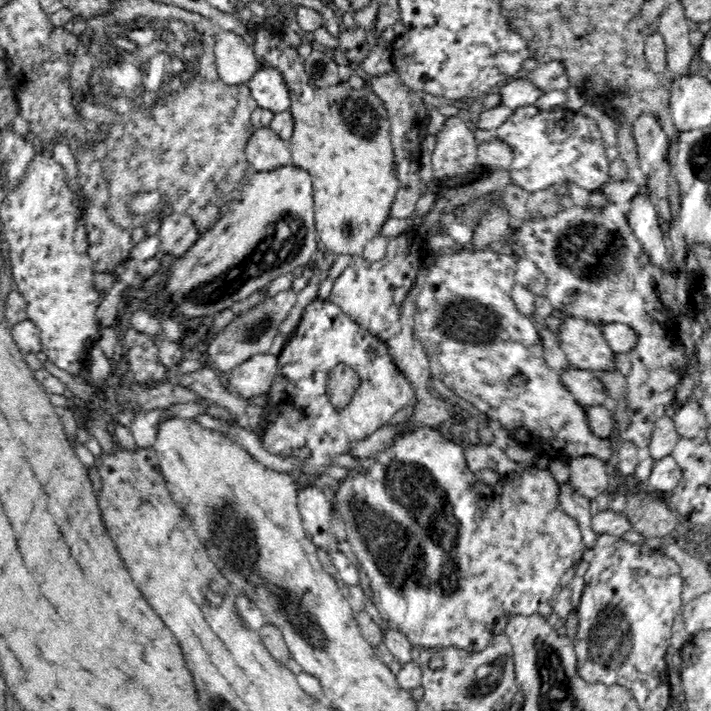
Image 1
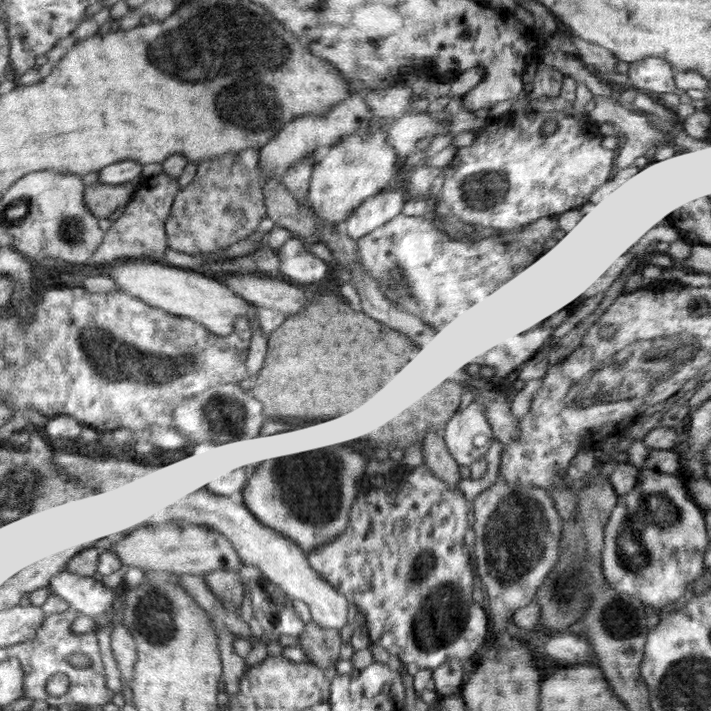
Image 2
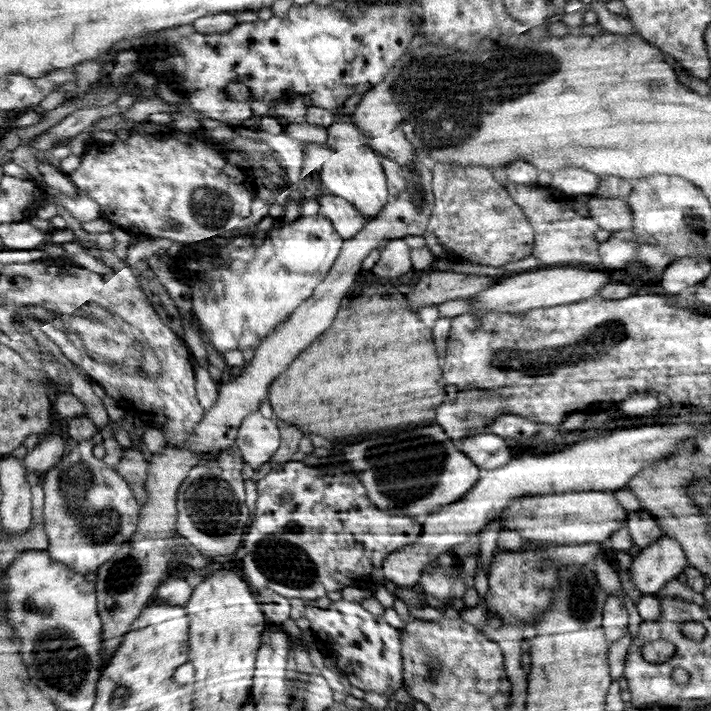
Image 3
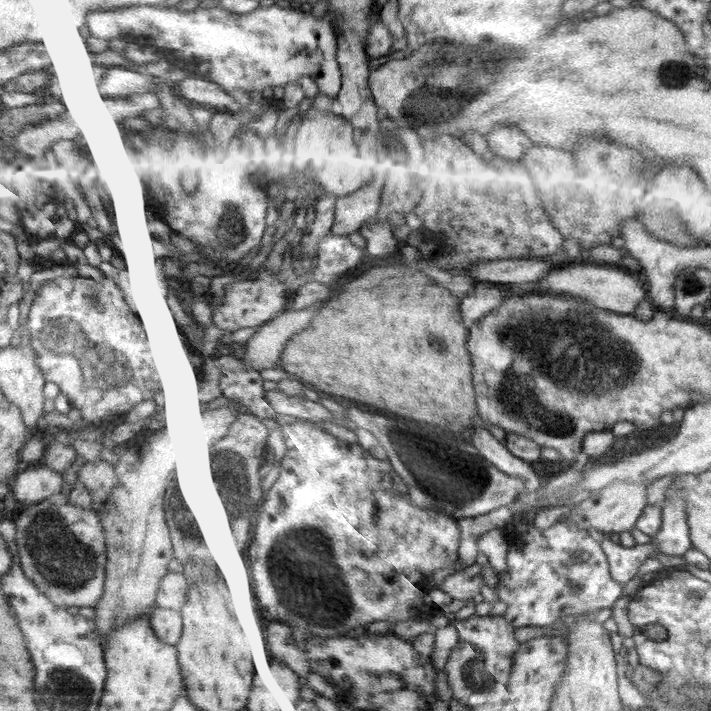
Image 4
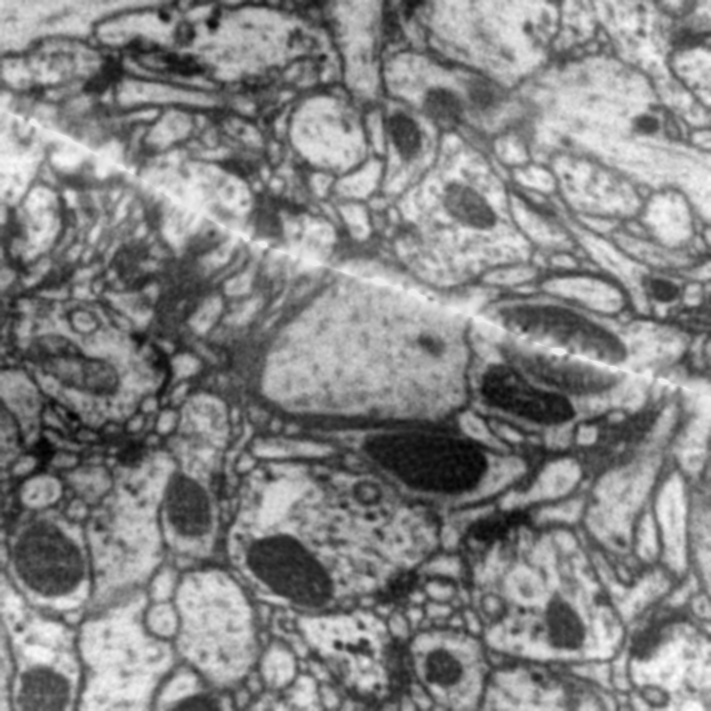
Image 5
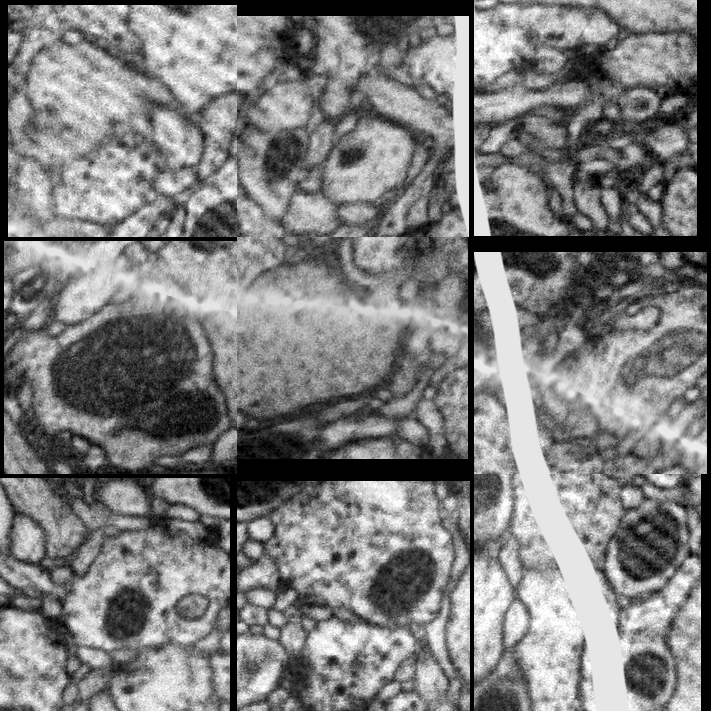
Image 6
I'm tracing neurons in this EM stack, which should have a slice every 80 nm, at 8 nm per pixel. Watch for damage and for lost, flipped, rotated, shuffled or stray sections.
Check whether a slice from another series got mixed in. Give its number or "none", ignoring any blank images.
1

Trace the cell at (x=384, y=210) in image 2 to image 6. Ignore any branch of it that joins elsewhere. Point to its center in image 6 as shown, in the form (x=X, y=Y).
(x=306, y=214)

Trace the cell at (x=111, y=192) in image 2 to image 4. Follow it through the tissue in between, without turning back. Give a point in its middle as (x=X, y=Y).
(x=657, y=218)

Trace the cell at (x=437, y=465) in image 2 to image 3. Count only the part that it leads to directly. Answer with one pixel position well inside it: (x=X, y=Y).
(x=289, y=451)

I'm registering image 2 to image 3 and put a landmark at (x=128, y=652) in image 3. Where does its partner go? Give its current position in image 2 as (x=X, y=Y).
(x=611, y=700)

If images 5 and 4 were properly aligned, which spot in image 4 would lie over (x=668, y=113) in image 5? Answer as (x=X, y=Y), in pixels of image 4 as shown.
(x=698, y=61)

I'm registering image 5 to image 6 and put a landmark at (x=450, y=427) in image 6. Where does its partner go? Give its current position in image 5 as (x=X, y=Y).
(x=217, y=456)

